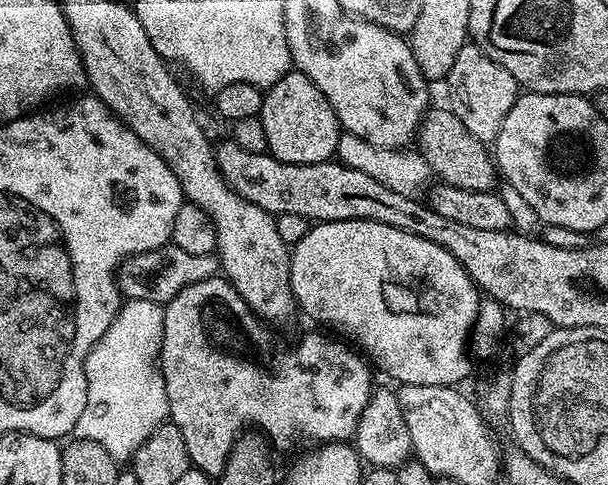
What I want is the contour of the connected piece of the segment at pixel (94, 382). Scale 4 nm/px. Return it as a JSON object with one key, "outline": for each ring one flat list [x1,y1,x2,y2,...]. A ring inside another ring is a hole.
{"outline":[[128,300,116,313,114,324,92,345,88,359,84,365,88,399,86,408,82,408,82,416,78,416,75,437,94,440,94,444,102,444,110,456,114,456,117,464,124,464,135,454,136,449,153,434,168,418,168,401,164,377,158,365,158,347,162,344,164,331,164,306,159,302,146,300]]}

